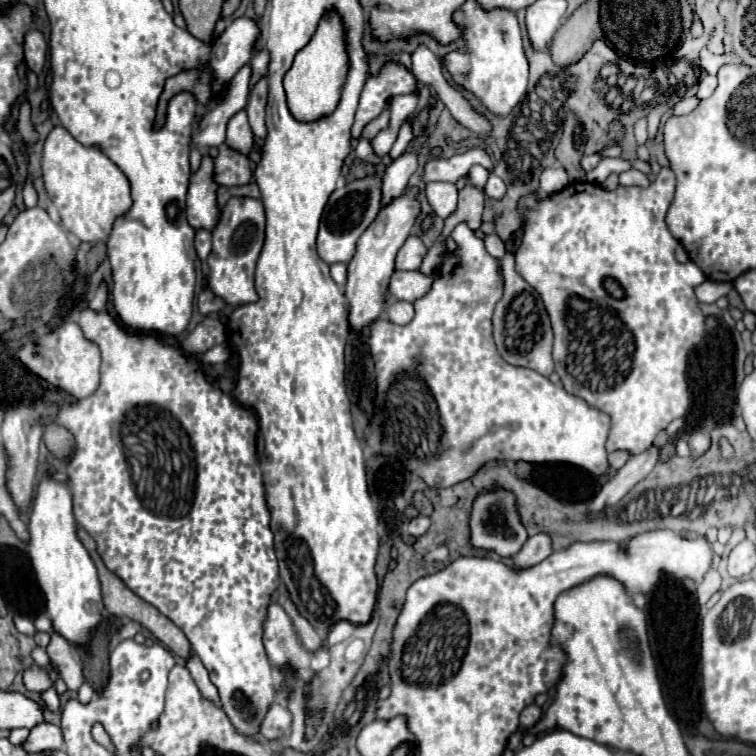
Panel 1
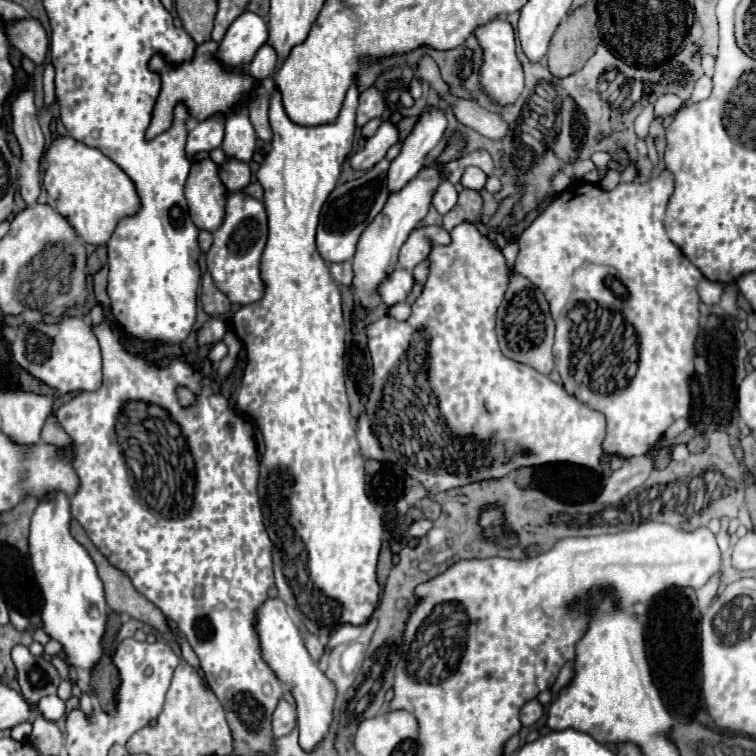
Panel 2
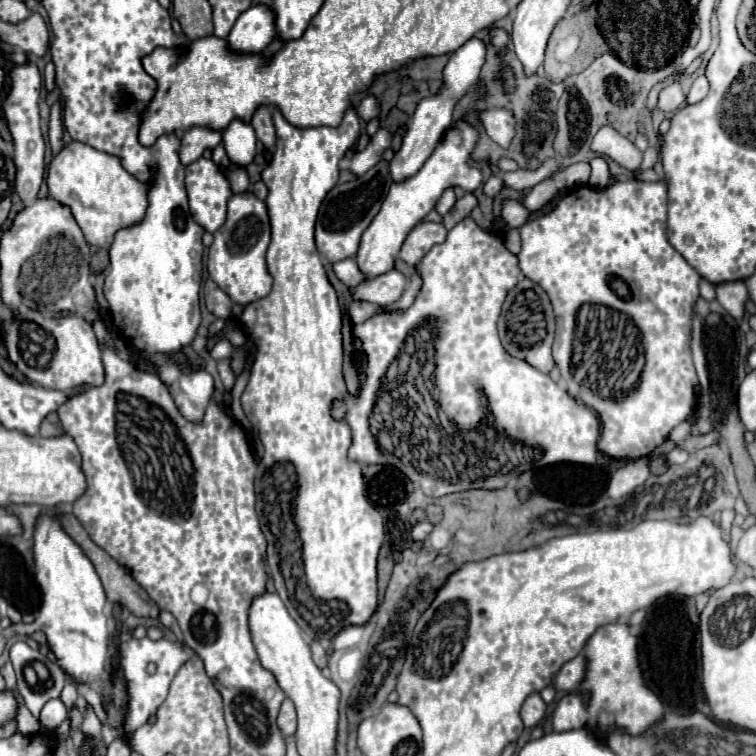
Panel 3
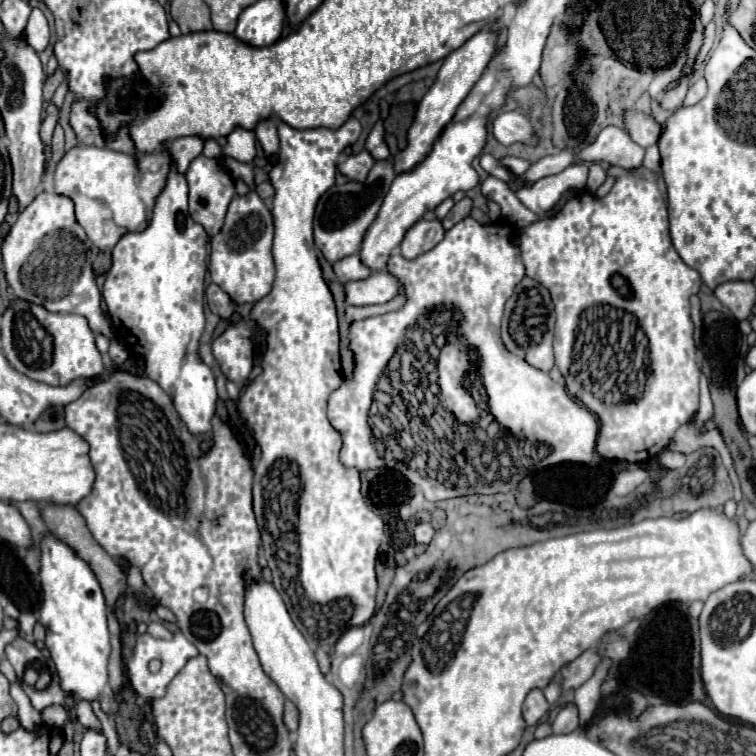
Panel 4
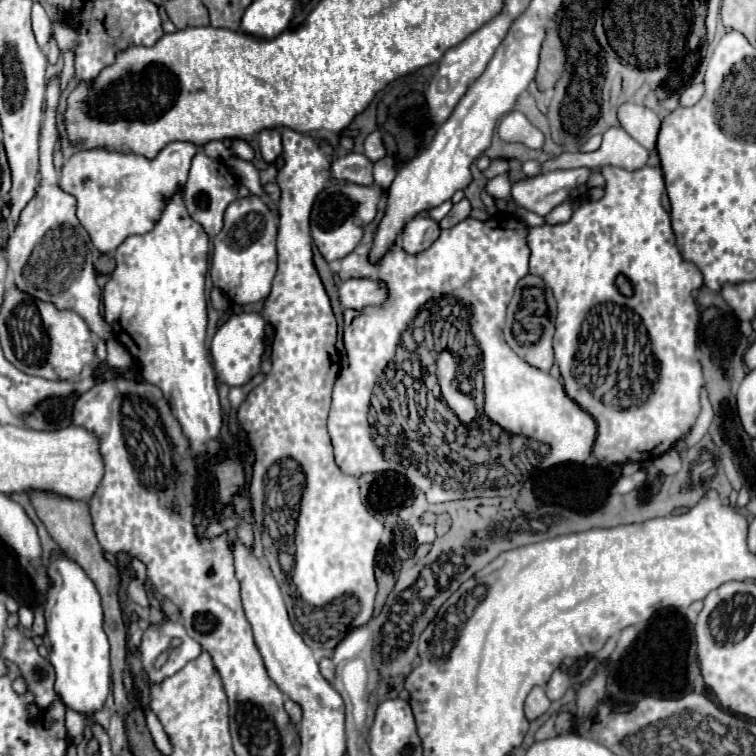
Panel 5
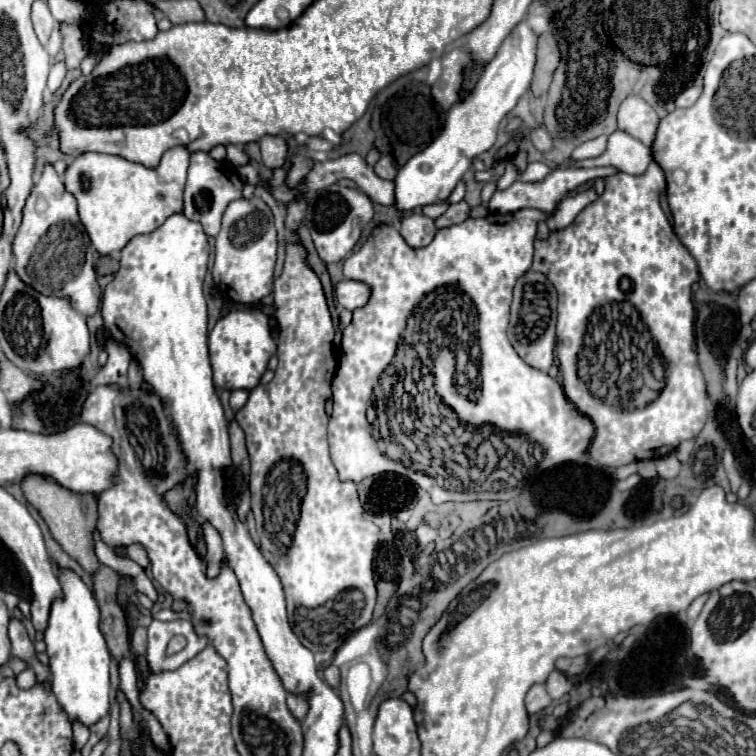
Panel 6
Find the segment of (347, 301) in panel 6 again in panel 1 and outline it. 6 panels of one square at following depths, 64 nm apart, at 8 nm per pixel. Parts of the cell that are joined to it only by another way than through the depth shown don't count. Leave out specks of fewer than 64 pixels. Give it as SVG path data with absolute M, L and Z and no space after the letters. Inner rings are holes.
M418 270L414 272L394 272L390 282L390 292L396 296L396 300L414 302L422 298L434 284L434 274L422 274Z

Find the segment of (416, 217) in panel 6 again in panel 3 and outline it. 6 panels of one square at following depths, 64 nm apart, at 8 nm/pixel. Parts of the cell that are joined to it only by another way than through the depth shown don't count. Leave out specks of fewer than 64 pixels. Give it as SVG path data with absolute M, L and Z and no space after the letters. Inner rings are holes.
M420 222L416 228L412 228L406 242L402 244L400 260L408 266L416 266L434 244L440 244L446 240L446 234L448 232L442 224Z

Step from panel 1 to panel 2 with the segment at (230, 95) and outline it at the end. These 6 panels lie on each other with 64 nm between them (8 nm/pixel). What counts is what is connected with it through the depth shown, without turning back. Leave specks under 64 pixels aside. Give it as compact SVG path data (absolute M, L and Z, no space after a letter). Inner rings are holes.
M222 112L212 114L210 118L198 122L198 126L192 128L188 134L188 142L186 142L188 158L192 158L202 150L218 148L224 140L224 122L226 122L226 114Z

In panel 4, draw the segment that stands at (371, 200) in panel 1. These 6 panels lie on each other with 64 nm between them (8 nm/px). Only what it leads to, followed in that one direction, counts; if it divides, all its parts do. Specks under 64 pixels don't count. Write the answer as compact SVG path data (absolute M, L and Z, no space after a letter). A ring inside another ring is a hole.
M380 160L372 166L372 170L368 172L364 182L352 180L346 184L334 184L320 198L320 204L316 208L316 218L314 218L314 240L316 240L316 248L324 254L324 258L330 264L354 254L360 248L364 232L374 222L374 218L380 210L380 204L394 178L396 178L396 174L392 170L392 162Z

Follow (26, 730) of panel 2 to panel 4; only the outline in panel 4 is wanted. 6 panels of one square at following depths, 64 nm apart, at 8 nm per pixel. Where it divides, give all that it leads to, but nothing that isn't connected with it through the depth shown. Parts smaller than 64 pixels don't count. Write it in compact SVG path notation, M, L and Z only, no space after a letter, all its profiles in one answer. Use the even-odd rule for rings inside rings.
M18 682L12 684L10 696L12 696L14 702L18 704L18 720L20 720L22 728L24 728L24 730L30 730L30 732L36 730L36 728L40 726L40 712L32 708L28 696L22 692L22 688L20 688Z

